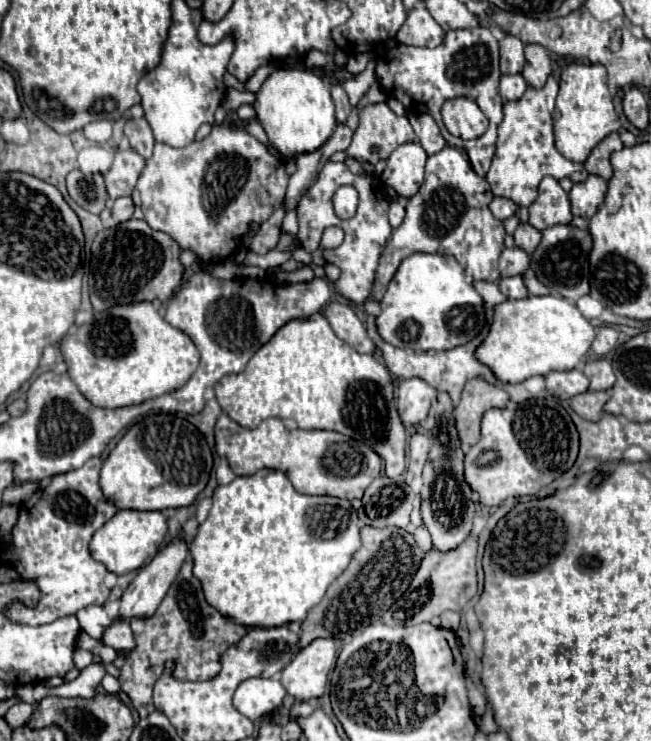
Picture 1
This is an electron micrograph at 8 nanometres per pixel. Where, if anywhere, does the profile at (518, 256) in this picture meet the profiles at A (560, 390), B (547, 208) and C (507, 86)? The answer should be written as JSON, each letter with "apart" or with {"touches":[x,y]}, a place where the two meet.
{"A":"apart","B":"apart","C":"apart"}

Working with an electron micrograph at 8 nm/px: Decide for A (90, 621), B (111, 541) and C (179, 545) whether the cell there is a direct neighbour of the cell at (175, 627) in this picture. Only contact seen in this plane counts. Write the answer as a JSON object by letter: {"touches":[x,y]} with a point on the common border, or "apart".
{"A":"apart","B":"apart","C":{"touches":[164,596]}}

